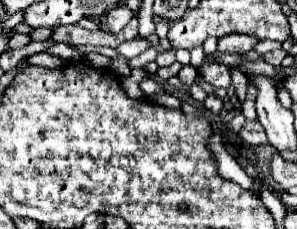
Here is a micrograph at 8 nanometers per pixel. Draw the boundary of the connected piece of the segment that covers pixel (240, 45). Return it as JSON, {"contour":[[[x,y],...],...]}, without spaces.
{"contour":[[[230,34],[226,38],[220,38],[218,40],[218,52],[220,54],[246,54],[248,50],[254,48],[258,40],[256,38],[250,38],[246,34]]]}

